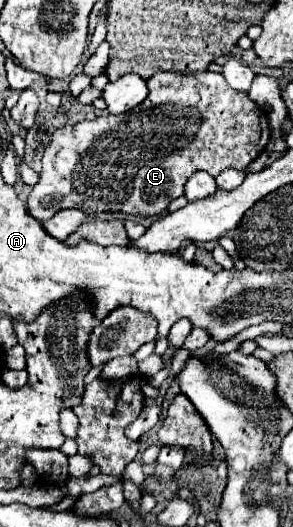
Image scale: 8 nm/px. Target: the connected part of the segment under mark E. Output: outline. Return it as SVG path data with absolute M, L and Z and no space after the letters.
M160 71L156 73L152 79L146 81L148 83L148 97L144 103L140 103L136 109L132 109L130 113L124 113L124 115L112 115L112 113L104 113L100 115L98 119L94 121L80 121L76 125L64 125L64 127L58 127L48 143L48 147L44 149L44 155L42 155L42 173L40 173L40 181L34 185L30 197L28 197L28 213L38 219L38 221L46 221L50 219L54 213L62 211L62 209L68 209L68 207L74 207L74 209L80 209L84 211L86 215L96 215L96 213L102 213L102 211L108 211L108 213L126 213L126 215L134 215L134 217L154 217L154 215L160 215L162 211L166 211L166 207L170 205L172 199L184 195L184 185L188 181L188 177L196 171L208 171L212 177L216 177L222 169L246 169L248 163L252 163L266 147L268 143L268 117L264 113L264 109L260 105L256 105L254 101L250 101L250 97L246 93L240 93L240 91L234 91L230 85L226 85L224 77L220 73L212 73L212 71L202 71L202 73L196 73L196 75L182 75L182 73L170 73L170 71Z

